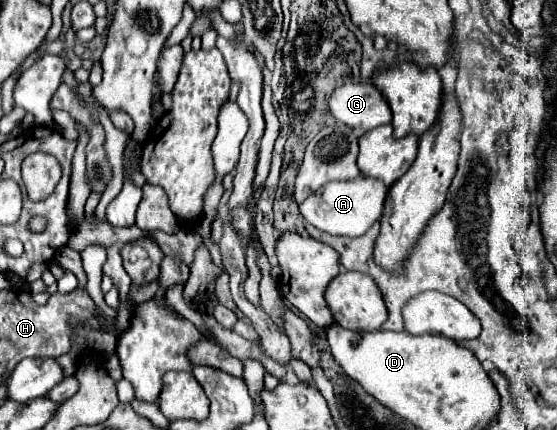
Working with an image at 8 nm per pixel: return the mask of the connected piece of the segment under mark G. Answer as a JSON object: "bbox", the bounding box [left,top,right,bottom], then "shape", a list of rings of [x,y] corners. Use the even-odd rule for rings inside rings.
{"bbox":[329,83,391,131],"shape":[[[371,83],[339,85],[329,99],[329,109],[339,123],[353,129],[371,131],[391,123],[389,105]]]}

